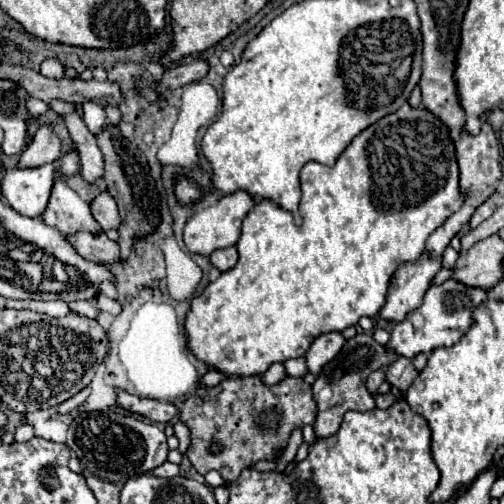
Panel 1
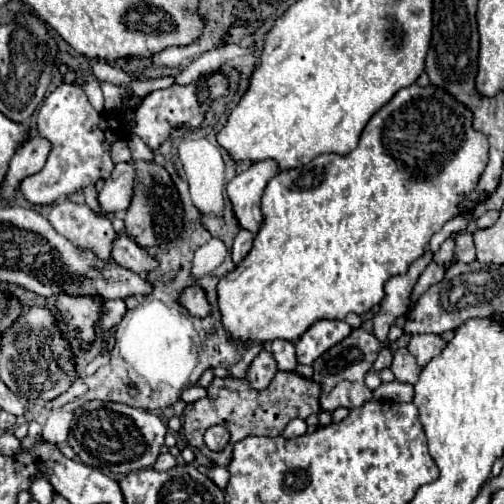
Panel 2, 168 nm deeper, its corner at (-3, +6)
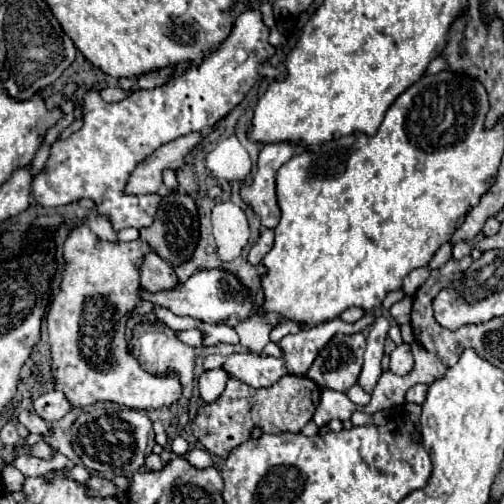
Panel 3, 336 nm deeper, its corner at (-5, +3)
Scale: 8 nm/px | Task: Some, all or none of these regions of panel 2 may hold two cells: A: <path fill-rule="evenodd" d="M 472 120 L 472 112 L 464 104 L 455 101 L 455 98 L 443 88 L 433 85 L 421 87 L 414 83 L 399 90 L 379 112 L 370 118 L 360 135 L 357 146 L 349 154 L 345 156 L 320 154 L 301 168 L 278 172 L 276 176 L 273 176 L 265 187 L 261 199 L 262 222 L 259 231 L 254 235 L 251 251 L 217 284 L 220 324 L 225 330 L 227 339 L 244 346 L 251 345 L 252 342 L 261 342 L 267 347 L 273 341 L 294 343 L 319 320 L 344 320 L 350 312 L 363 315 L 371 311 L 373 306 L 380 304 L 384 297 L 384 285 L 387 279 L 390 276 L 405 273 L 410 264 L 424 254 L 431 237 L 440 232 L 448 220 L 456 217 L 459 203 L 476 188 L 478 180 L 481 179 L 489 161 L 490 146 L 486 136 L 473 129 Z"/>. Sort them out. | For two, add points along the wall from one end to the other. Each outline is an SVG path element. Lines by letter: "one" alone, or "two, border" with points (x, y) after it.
A: one

